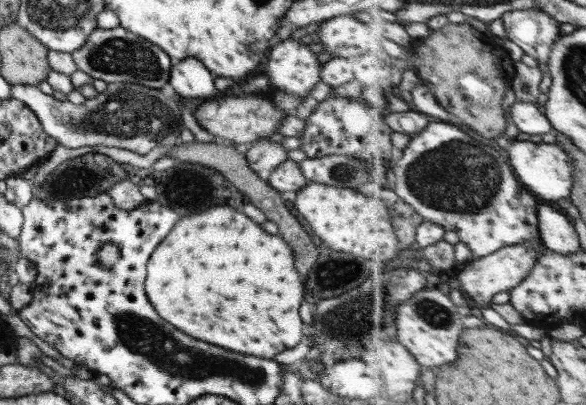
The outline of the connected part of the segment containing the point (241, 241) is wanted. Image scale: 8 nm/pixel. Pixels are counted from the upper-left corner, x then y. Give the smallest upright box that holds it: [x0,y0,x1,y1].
[144,205,304,359]

